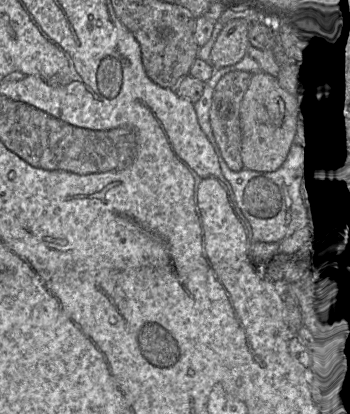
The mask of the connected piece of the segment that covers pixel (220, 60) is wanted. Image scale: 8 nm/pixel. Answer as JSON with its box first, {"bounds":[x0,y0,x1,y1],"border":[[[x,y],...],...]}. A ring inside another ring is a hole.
{"bounds":[210,19,249,70],"border":[[[236,19],[224,25],[210,53],[210,65],[213,70],[232,66],[247,54],[249,40],[248,23]]]}

